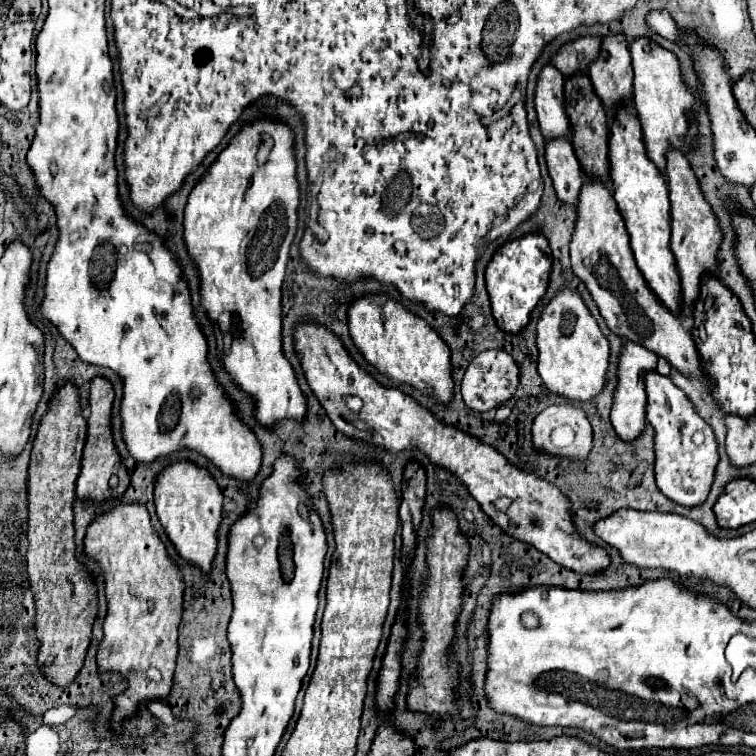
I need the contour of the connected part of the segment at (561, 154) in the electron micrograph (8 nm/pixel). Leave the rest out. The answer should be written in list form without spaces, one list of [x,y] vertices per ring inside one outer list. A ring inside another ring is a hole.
[[[570,139],[546,141],[546,165],[558,199],[570,207],[576,207],[584,175],[580,171],[580,163],[576,163]]]

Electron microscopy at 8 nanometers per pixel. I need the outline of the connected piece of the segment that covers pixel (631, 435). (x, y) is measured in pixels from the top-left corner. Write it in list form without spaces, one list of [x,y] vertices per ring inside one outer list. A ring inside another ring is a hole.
[[[626,343],[620,355],[620,365],[618,365],[618,393],[614,395],[614,407],[612,407],[612,425],[618,433],[618,439],[624,443],[632,443],[636,441],[648,425],[646,419],[646,407],[648,407],[648,397],[646,397],[646,389],[644,389],[644,373],[656,369],[656,361],[658,355],[654,351],[648,351],[646,347],[640,347],[636,343]]]

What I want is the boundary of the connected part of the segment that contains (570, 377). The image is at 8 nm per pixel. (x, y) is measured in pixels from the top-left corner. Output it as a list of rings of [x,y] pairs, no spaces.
[[[560,291],[538,321],[538,373],[546,387],[570,403],[586,403],[600,397],[606,387],[610,345],[596,319],[576,291]]]

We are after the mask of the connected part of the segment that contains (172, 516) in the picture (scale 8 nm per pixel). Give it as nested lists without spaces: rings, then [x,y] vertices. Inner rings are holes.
[[[174,463],[158,475],[154,501],[158,519],[168,539],[176,547],[176,553],[198,567],[204,577],[208,577],[218,551],[218,529],[222,521],[222,493],[216,481],[206,469],[192,463]]]

